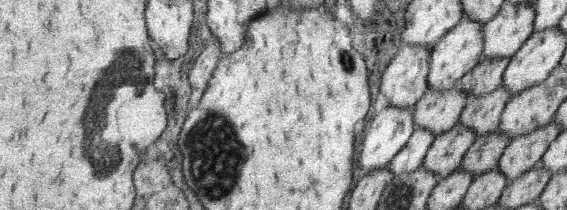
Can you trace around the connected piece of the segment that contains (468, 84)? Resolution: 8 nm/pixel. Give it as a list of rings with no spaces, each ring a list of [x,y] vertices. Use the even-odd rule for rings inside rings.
[[[484,58],[460,81],[459,87],[472,96],[494,93],[503,85],[503,77],[511,58],[487,59]]]

